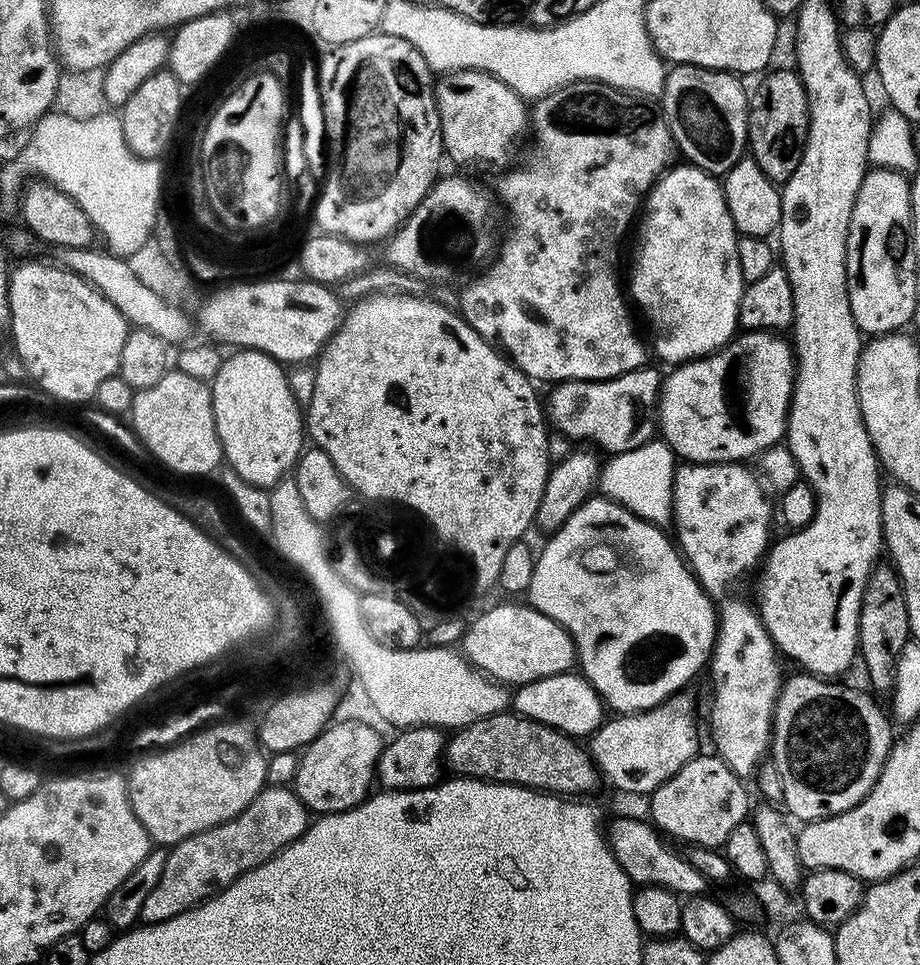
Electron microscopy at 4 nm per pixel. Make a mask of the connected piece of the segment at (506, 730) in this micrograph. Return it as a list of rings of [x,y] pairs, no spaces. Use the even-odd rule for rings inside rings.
[[[510,710],[457,729],[445,743],[444,760],[451,773],[467,779],[514,784],[569,798],[588,796],[600,783],[596,764],[581,743]]]

